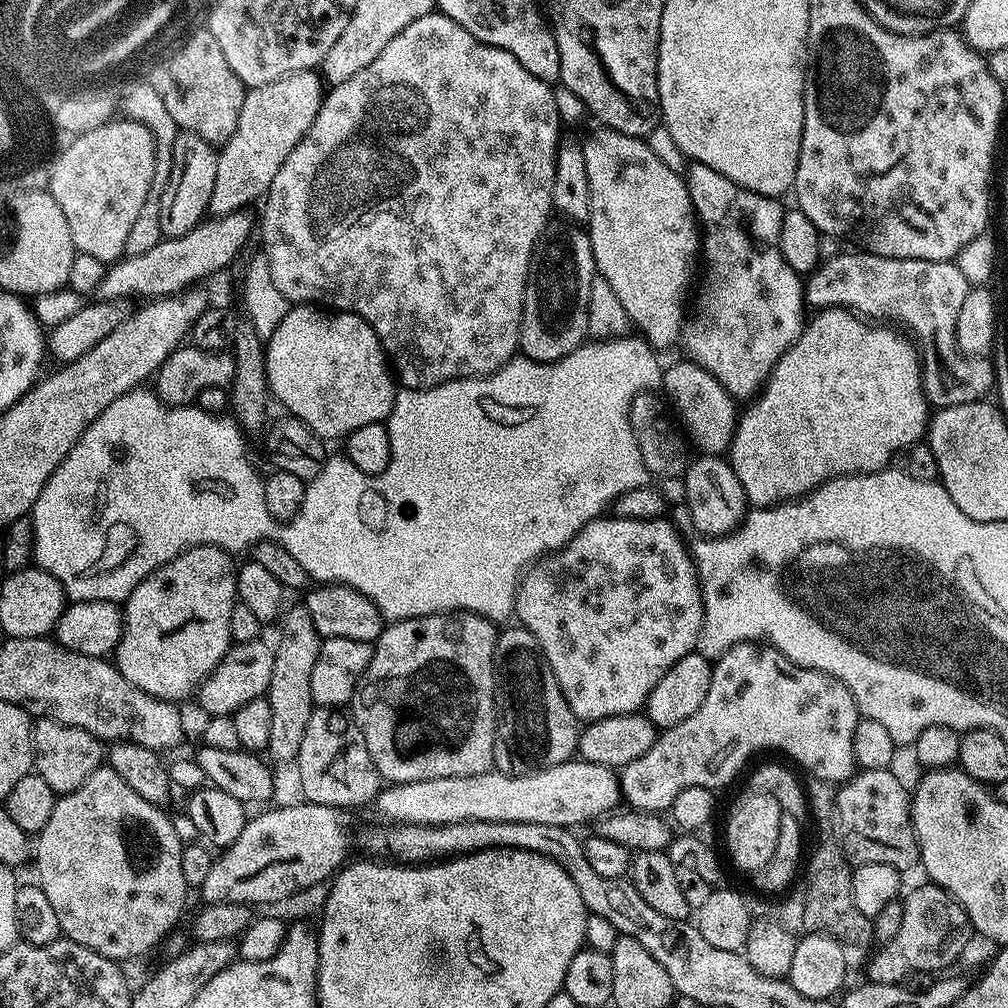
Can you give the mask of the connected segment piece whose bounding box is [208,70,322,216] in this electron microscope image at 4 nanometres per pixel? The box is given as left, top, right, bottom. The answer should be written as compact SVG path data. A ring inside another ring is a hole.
M319 71L295 72L283 76L280 80L266 82L266 86L247 89L242 102L242 114L238 114L238 130L230 134L230 138L218 152L218 174L214 178L214 194L210 194L208 211L212 216L225 216L231 212L247 209L252 204L267 196L270 182L274 182L274 174L282 170L282 162L290 158L290 150L302 142L306 130L314 122L320 109L322 99L322 76Z

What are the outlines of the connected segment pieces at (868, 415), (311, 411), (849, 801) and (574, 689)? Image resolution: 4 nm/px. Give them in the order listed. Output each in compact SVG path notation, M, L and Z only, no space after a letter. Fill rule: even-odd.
M845 307L826 308L817 311L815 315L813 320L811 317L805 323L804 331L786 350L786 354L778 358L758 395L751 401L753 404L745 412L743 409L739 413L736 422L736 433L730 449L730 463L734 474L738 474L738 482L742 482L744 497L756 510L768 510L774 504L795 501L799 497L811 494L820 485L833 478L851 478L857 476L859 472L883 472L891 465L888 463L899 448L907 450L912 445L921 443L928 430L930 405L925 389L923 387L920 389L920 360L916 357L915 350L896 332L875 332L872 329L875 327L871 323L865 322L859 315L853 314Z
M311 304L289 307L272 337L267 339L264 365L268 375L268 390L275 403L277 400L284 407L285 413L310 426L312 433L325 442L339 441L358 430L358 426L387 421L396 401L398 384L380 339L361 316L352 312L325 310Z
M892 768L860 770L836 788L840 849L852 866L878 862L885 866L894 866L904 874L907 873L907 868L920 864L920 847L912 825L912 798L909 789L904 789L903 782L894 773Z
M604 514L595 520L588 521L588 525L573 536L571 542L564 545L558 552L545 555L539 562L529 567L526 575L520 581L520 589L516 592L515 619L534 638L538 638L538 646L542 646L542 655L554 670L554 678L566 698L577 721L587 722L610 718L614 714L630 714L641 711L650 698L650 690L658 686L662 674L678 662L678 658L686 658L688 652L697 651L700 642L700 631L704 621L704 603L700 593L700 577L698 569L690 555L689 545L684 545L682 537L676 533L674 525L668 518L659 520L631 520L615 514Z

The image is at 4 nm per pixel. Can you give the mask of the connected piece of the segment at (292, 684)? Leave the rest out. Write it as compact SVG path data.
M303 606L285 607L278 621L279 628L280 641L274 644L274 670L270 673L270 686L266 693L270 710L274 710L266 752L273 761L292 762L298 754L298 746L302 746L302 734L306 734L306 722L310 722L314 707L310 694L310 674L314 670L314 662L318 662L322 637L318 630L314 630L314 621Z

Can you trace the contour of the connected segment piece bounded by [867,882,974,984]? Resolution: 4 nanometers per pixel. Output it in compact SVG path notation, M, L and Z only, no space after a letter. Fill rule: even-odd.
M924 882L921 888L916 888L908 897L903 897L902 926L892 940L885 940L879 945L880 949L868 960L867 979L874 984L899 984L911 972L943 973L960 955L968 944L968 939L974 936L974 929L966 910L955 900L945 888L934 883Z

